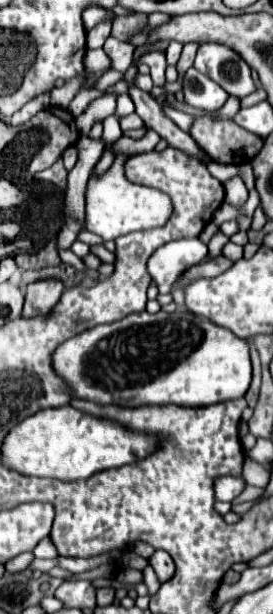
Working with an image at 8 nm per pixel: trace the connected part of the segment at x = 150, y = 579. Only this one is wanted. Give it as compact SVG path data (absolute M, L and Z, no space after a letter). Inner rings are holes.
M149 565L143 569L143 583L149 587L149 595L155 595L155 591L159 591L159 587L161 587L155 571Z

